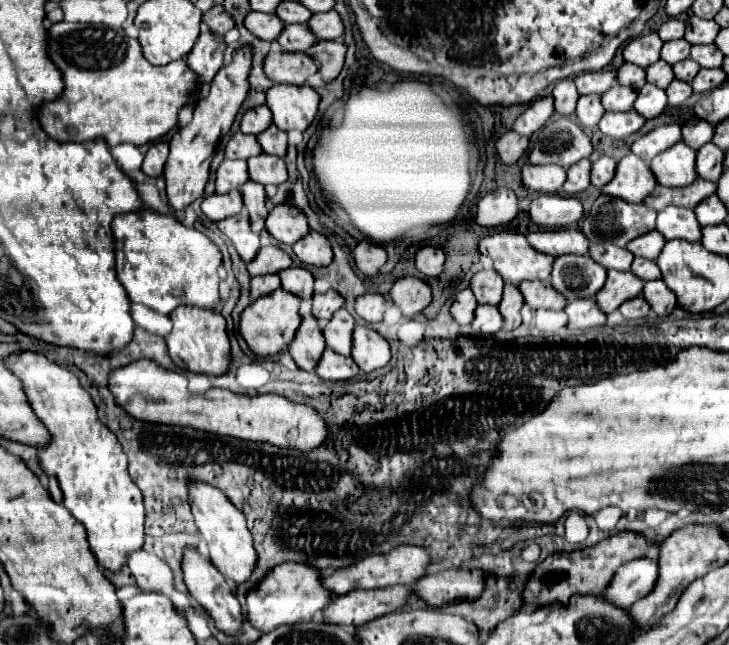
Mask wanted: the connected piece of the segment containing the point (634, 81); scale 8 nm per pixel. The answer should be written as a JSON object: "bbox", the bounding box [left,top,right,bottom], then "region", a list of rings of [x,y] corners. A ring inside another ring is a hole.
{"bbox":[616,63,646,89],"region":[[[624,63],[620,69],[616,69],[616,81],[620,85],[628,85],[632,89],[640,89],[646,83],[646,73],[642,67],[636,67],[632,63]]]}

